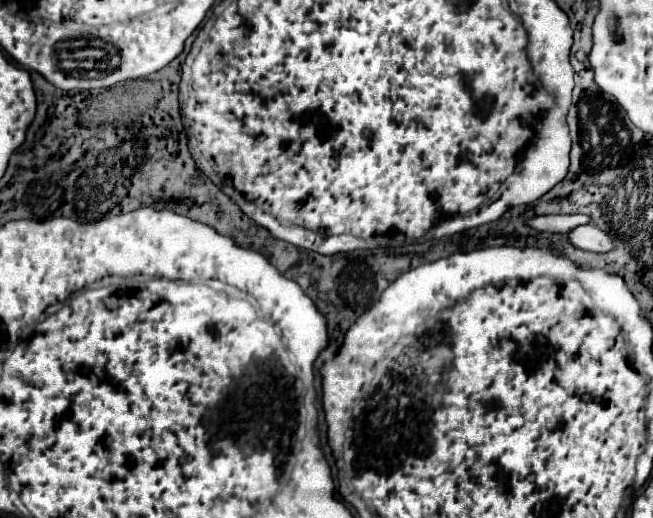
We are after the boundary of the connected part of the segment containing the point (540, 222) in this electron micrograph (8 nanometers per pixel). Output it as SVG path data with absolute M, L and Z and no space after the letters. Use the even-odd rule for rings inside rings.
M543 215L543 217L533 217L529 225L537 231L551 231L551 233L569 233L579 225L587 225L593 219L589 215Z

